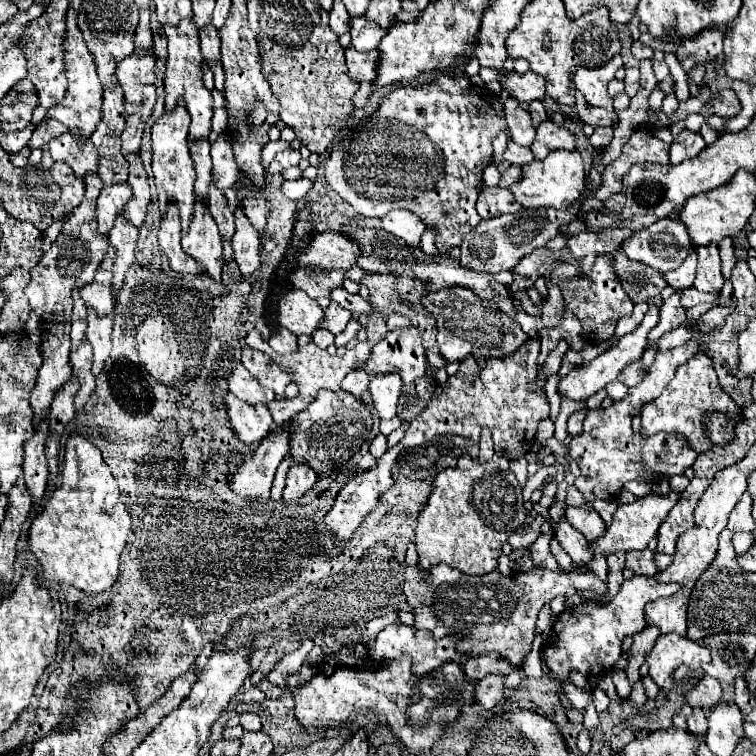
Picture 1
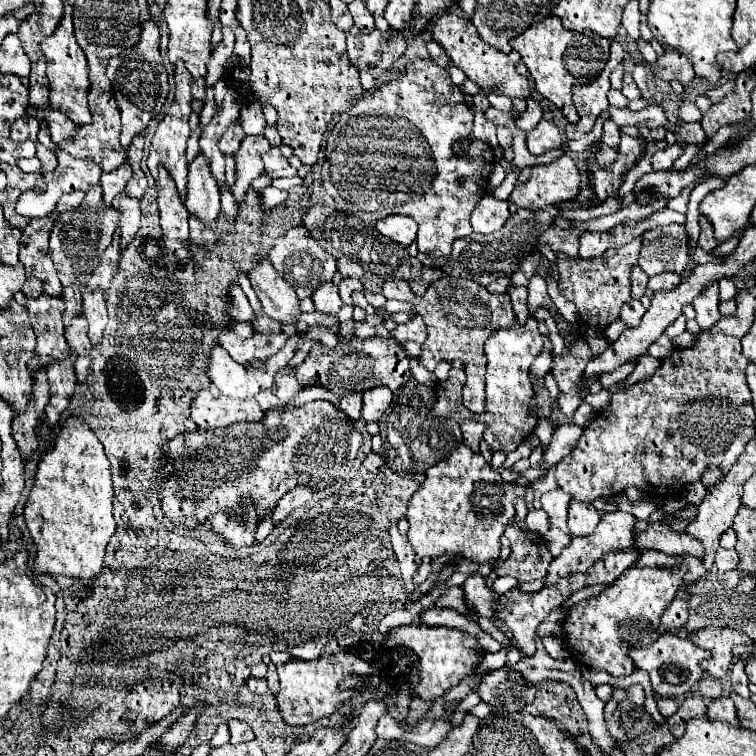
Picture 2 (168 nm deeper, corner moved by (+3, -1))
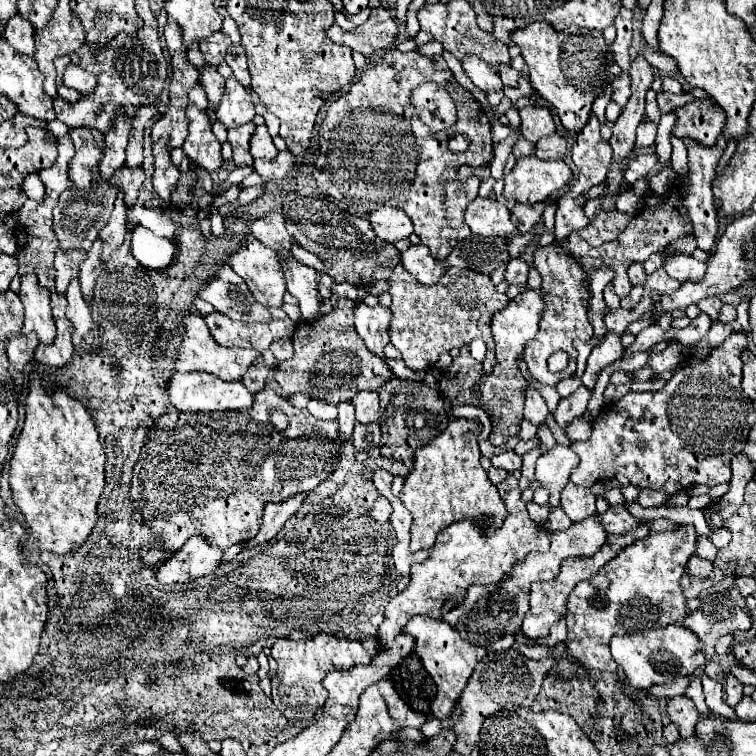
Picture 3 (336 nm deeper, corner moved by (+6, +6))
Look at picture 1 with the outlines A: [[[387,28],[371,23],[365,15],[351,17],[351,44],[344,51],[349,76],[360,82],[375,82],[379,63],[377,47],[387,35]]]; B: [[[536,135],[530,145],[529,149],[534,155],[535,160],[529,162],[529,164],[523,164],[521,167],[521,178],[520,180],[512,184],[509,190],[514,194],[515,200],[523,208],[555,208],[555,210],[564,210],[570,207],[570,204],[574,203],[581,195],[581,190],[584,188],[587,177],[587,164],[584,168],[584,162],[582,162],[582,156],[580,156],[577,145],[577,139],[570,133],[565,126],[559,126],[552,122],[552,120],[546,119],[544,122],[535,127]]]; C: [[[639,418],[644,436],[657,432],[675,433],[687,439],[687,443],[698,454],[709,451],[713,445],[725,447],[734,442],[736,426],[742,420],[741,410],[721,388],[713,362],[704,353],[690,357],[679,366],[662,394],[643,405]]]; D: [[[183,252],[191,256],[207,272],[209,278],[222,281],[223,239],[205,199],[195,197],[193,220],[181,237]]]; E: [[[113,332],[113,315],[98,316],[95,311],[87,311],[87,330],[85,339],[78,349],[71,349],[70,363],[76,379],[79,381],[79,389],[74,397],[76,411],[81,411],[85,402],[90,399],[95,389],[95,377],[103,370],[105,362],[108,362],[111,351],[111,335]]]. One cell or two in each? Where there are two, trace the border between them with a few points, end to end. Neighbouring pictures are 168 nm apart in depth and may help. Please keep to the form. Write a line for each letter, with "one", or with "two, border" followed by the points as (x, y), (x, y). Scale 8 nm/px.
A: two, border (351, 44), (360, 51), (376, 48)
B: two, border (576, 148), (570, 150), (554, 149), (544, 158), (535, 160)
C: two, border (740, 416), (716, 411), (703, 418), (704, 433), (713, 444)
D: one
E: two, border (85, 339), (89, 341), (92, 348), (92, 365), (90, 368), (94, 377)

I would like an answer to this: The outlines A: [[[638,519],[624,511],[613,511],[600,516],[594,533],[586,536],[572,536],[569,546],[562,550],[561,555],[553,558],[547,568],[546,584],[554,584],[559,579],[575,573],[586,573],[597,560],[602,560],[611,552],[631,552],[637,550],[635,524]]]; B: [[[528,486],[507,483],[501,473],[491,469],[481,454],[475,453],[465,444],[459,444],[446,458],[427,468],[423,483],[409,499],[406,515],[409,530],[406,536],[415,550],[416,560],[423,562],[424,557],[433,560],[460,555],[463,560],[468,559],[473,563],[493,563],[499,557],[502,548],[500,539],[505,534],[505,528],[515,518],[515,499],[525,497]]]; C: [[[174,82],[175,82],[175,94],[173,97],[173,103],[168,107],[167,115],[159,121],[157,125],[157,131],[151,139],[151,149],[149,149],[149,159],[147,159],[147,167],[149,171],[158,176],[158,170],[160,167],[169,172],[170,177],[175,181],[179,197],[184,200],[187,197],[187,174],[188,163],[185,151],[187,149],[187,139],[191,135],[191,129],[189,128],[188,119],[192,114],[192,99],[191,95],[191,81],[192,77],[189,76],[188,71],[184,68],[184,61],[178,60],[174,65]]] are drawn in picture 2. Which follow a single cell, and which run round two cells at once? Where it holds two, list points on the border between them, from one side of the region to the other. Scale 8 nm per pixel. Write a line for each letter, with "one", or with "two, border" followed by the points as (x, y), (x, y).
A: one
B: one
C: one

